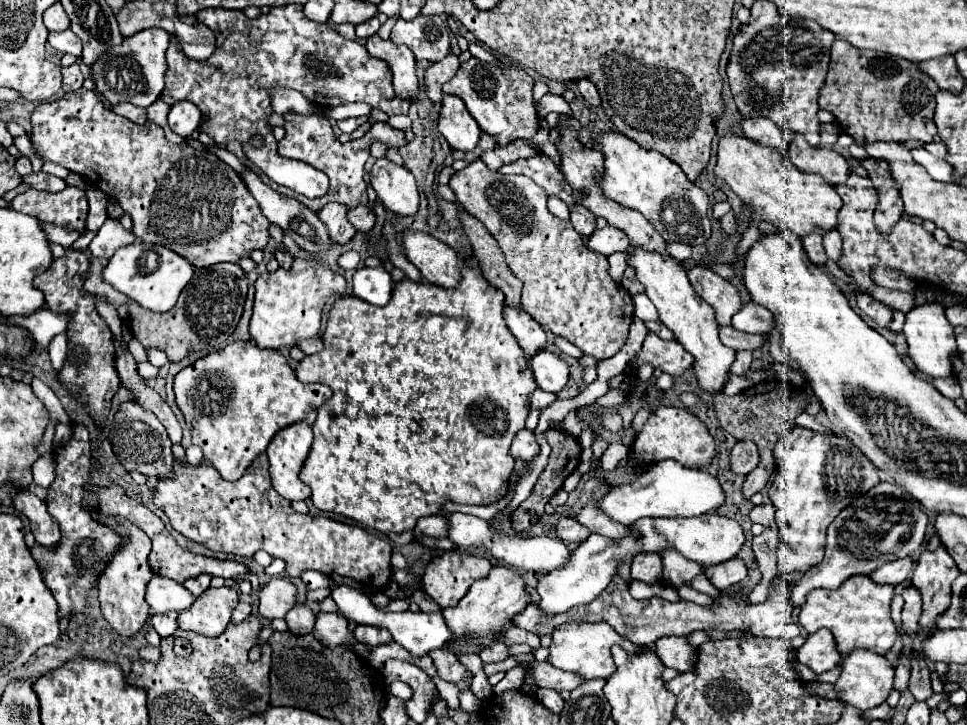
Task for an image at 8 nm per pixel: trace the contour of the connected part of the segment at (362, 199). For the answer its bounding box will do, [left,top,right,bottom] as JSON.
[226,115,402,211]

